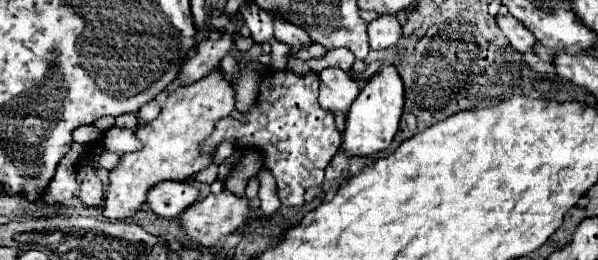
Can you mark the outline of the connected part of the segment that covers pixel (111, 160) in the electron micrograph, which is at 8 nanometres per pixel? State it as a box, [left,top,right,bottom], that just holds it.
[97,151,121,169]

